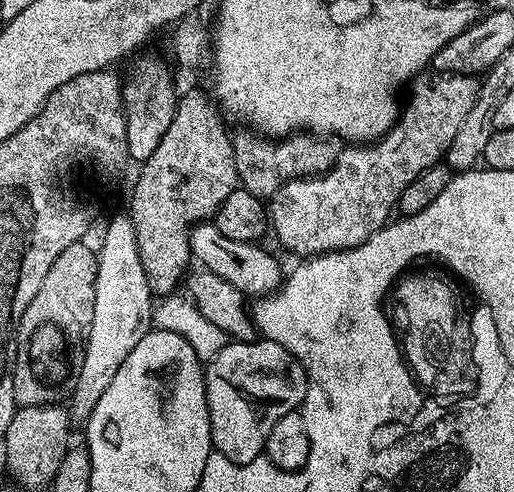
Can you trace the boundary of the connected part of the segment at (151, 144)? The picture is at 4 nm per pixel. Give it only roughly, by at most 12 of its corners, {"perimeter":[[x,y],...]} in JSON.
{"perimeter":[[136,57],[123,82],[127,157],[157,152],[175,115],[159,58]]}

